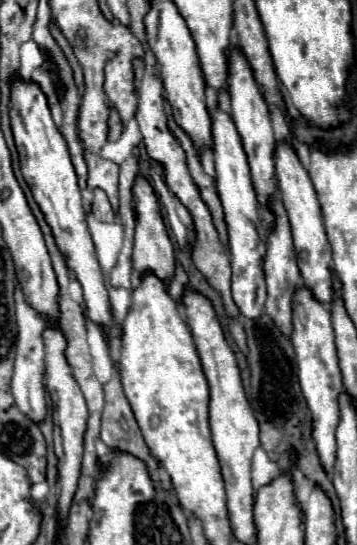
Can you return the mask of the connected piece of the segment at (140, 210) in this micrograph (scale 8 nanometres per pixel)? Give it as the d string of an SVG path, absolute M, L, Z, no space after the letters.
M143 176L135 178L135 184L131 188L133 192L133 204L135 204L135 252L133 252L133 268L139 274L145 274L147 270L151 270L155 276L159 276L163 282L167 282L167 278L173 274L175 268L175 256L173 256L173 244L169 240L163 216L161 216L161 204L157 194L153 192L149 180L145 180Z

